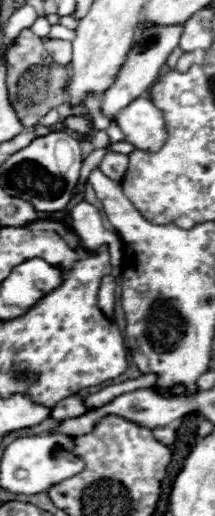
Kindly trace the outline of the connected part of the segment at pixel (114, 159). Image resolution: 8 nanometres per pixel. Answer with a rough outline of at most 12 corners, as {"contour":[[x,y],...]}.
{"contour":[[106,154],[98,166],[104,176],[122,182],[126,154]]}

